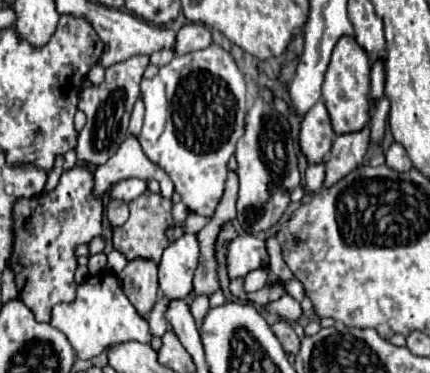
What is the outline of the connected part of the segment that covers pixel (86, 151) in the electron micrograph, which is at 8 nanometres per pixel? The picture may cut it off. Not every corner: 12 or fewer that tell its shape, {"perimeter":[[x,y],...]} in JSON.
{"perimeter":[[149,56],[109,66],[81,92],[81,164],[103,166],[127,136]]}

